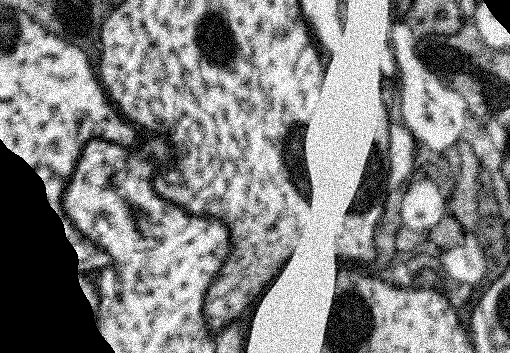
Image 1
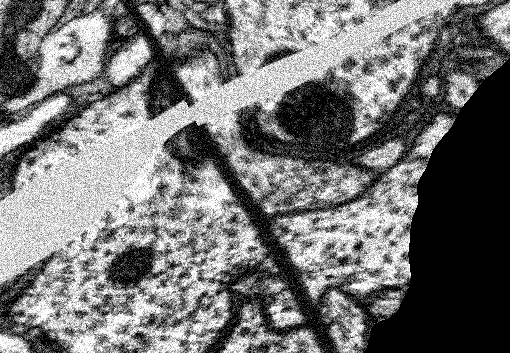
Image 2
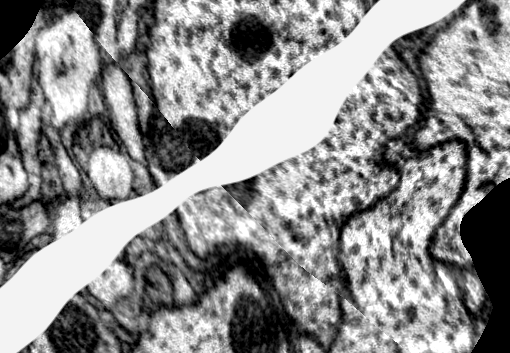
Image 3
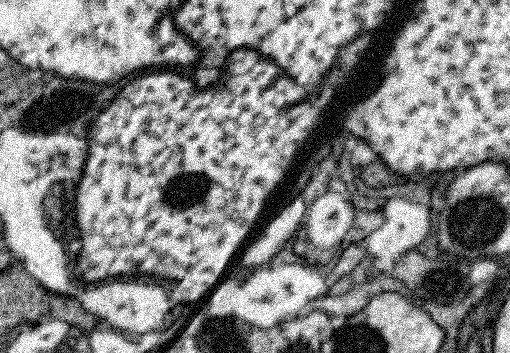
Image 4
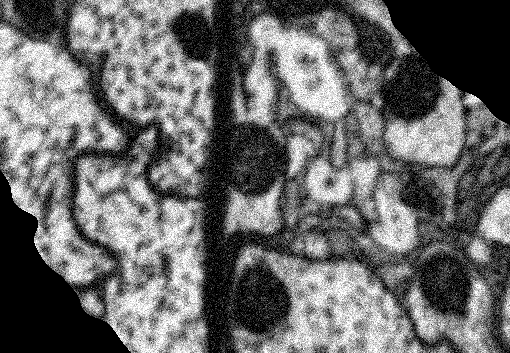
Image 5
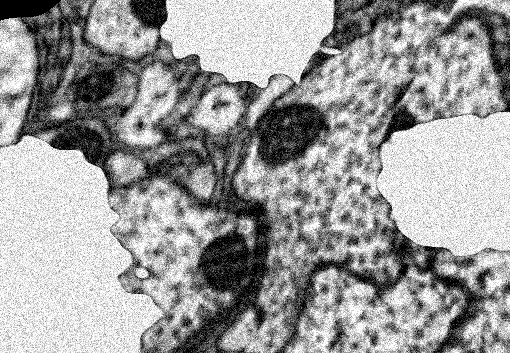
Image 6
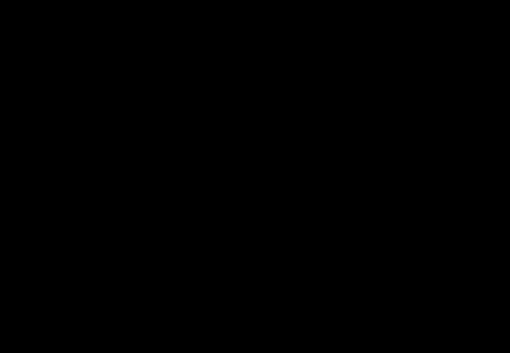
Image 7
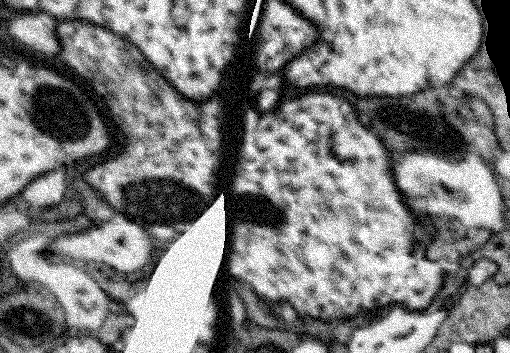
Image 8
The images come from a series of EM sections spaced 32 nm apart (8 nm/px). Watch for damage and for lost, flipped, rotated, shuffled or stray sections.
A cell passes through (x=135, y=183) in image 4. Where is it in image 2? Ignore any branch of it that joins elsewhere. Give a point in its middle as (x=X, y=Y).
(x=140, y=273)

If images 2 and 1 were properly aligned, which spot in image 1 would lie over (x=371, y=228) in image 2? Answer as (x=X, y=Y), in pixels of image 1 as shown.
(x=161, y=311)

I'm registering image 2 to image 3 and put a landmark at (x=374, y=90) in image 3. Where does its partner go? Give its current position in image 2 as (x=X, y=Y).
(x=185, y=317)

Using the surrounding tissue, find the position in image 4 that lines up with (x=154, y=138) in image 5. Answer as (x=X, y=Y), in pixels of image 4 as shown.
(x=208, y=80)

